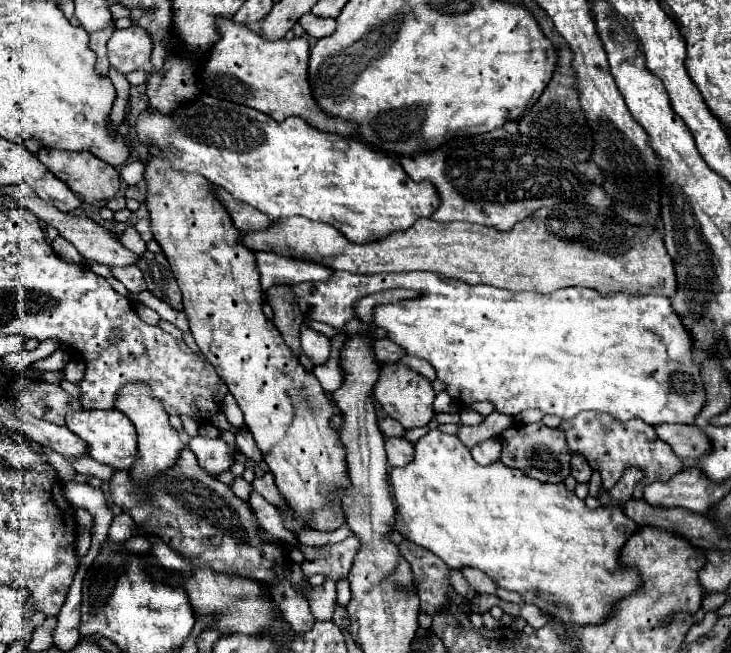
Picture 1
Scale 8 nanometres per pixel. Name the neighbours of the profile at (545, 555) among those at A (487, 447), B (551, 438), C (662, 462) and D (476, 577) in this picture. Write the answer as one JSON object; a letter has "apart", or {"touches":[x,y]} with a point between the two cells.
{"A":{"touches":[479,463]},"B":{"touches":[528,475]},"C":{"touches":[637,483]},"D":{"touches":[483,572]}}

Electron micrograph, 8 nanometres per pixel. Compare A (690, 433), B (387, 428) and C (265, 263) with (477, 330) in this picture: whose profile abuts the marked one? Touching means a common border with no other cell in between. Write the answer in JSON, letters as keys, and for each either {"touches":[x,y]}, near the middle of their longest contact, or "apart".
{"A":{"touches":[676,423]},"B":"apart","C":{"touches":[314,281]}}

